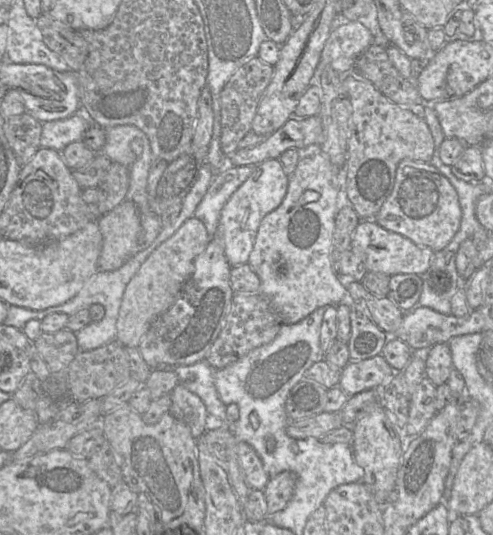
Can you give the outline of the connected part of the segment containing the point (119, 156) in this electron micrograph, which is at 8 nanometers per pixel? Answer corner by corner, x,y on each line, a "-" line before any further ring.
133,125
102,128
105,133
105,144
97,154
106,155
112,162
130,168
137,158
130,148
130,143
140,137
148,139
146,134

